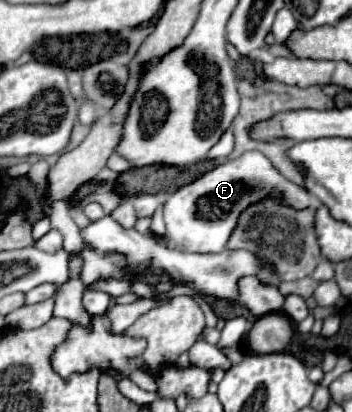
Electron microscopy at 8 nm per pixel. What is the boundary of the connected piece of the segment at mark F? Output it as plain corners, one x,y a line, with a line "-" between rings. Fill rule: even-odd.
246,152
238,160
218,164
214,170
168,196
164,206
168,238
176,248
182,248
184,252
220,254
232,228
236,226
240,212
248,204
260,202
268,196
280,196
294,208
306,208
314,204
314,196
286,180
276,168
272,168
268,158
264,158
260,152

